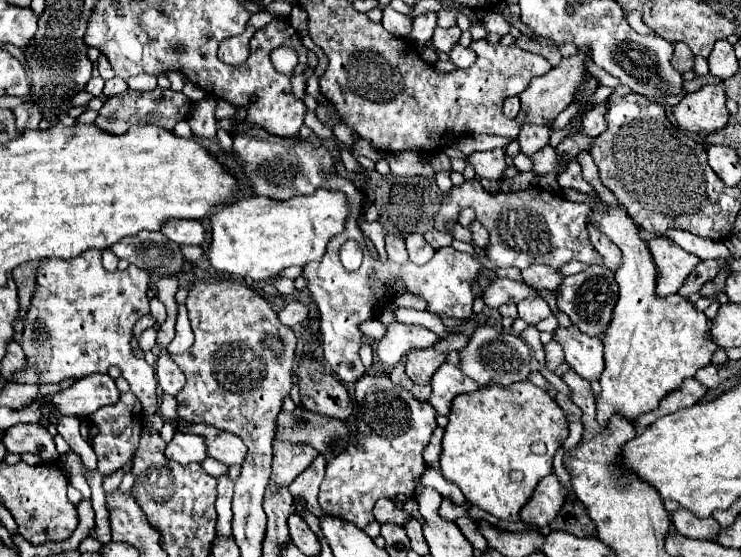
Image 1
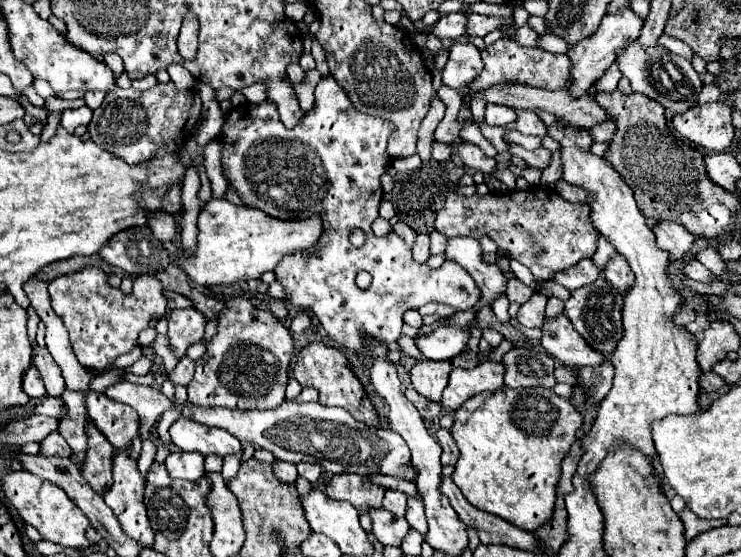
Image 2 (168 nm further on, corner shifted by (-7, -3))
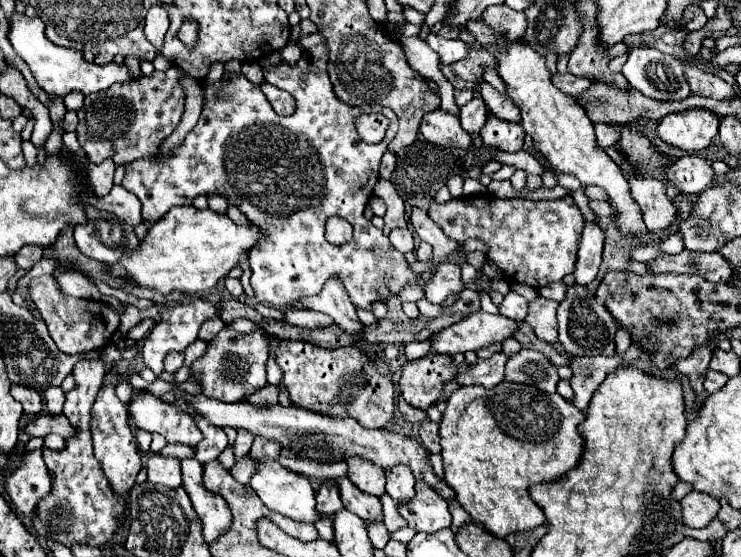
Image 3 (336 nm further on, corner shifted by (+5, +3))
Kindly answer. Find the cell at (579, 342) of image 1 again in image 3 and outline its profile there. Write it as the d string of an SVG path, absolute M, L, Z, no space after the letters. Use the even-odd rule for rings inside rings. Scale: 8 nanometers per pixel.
M538 297L530 303L530 311L526 315L526 323L534 329L536 337L546 343L558 341L558 327L556 327L556 309L558 303Z

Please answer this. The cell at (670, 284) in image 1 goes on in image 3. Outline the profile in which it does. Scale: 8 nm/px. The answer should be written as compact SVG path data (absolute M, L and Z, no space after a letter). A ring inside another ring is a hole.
M626 173L626 179L630 183L630 195L640 205L648 231L662 231L670 227L676 217L676 207L666 195L666 183L636 173Z

